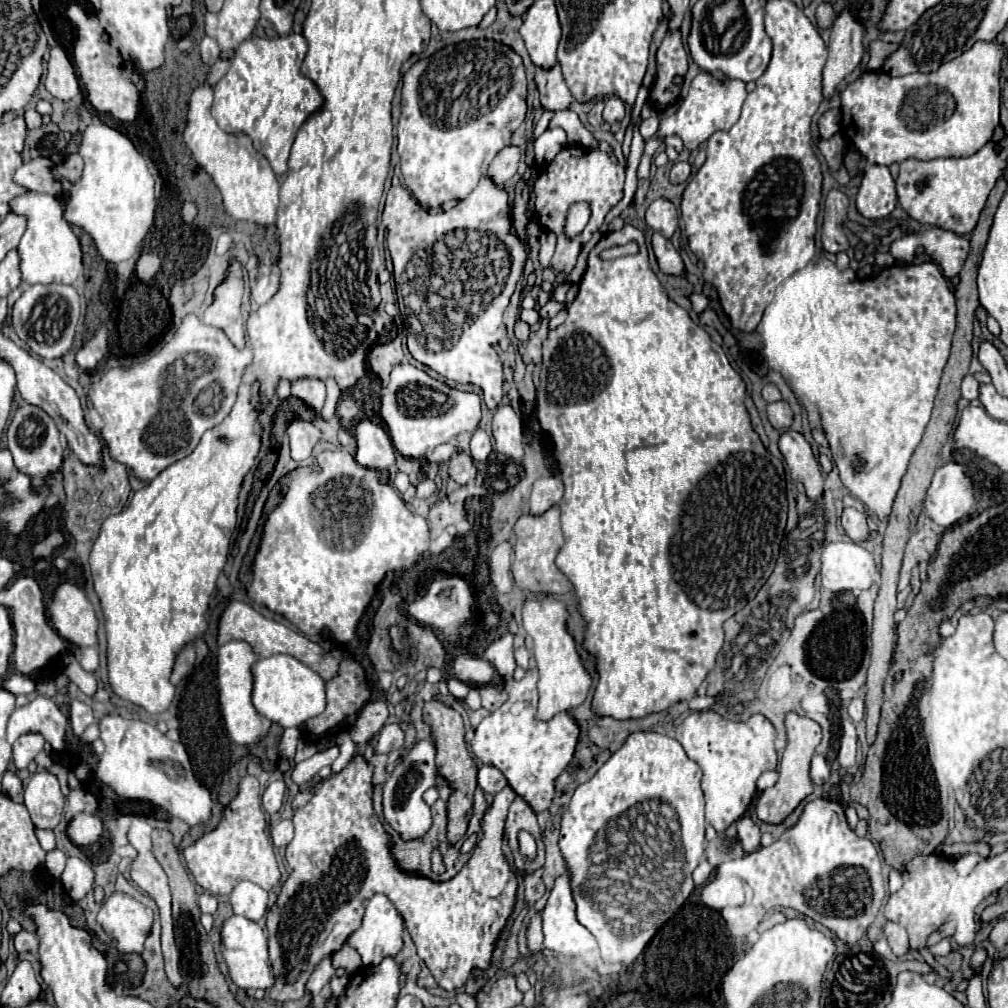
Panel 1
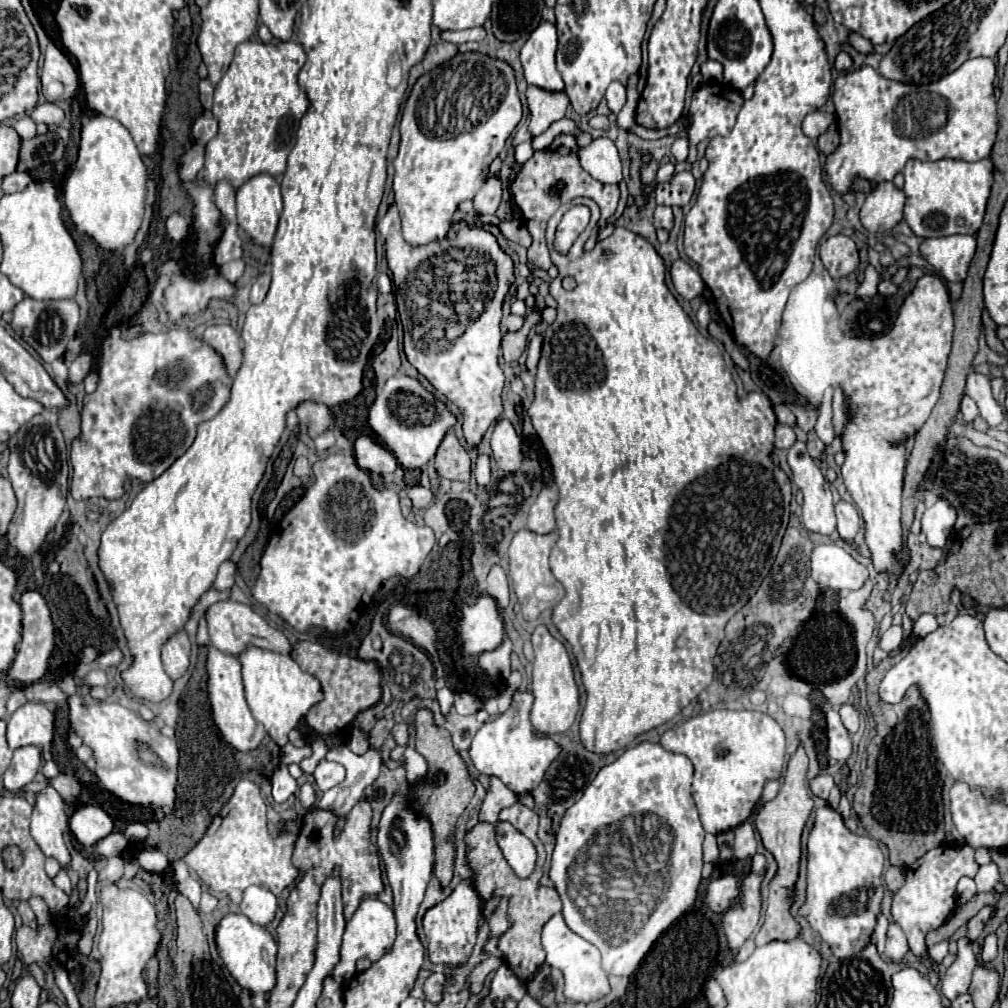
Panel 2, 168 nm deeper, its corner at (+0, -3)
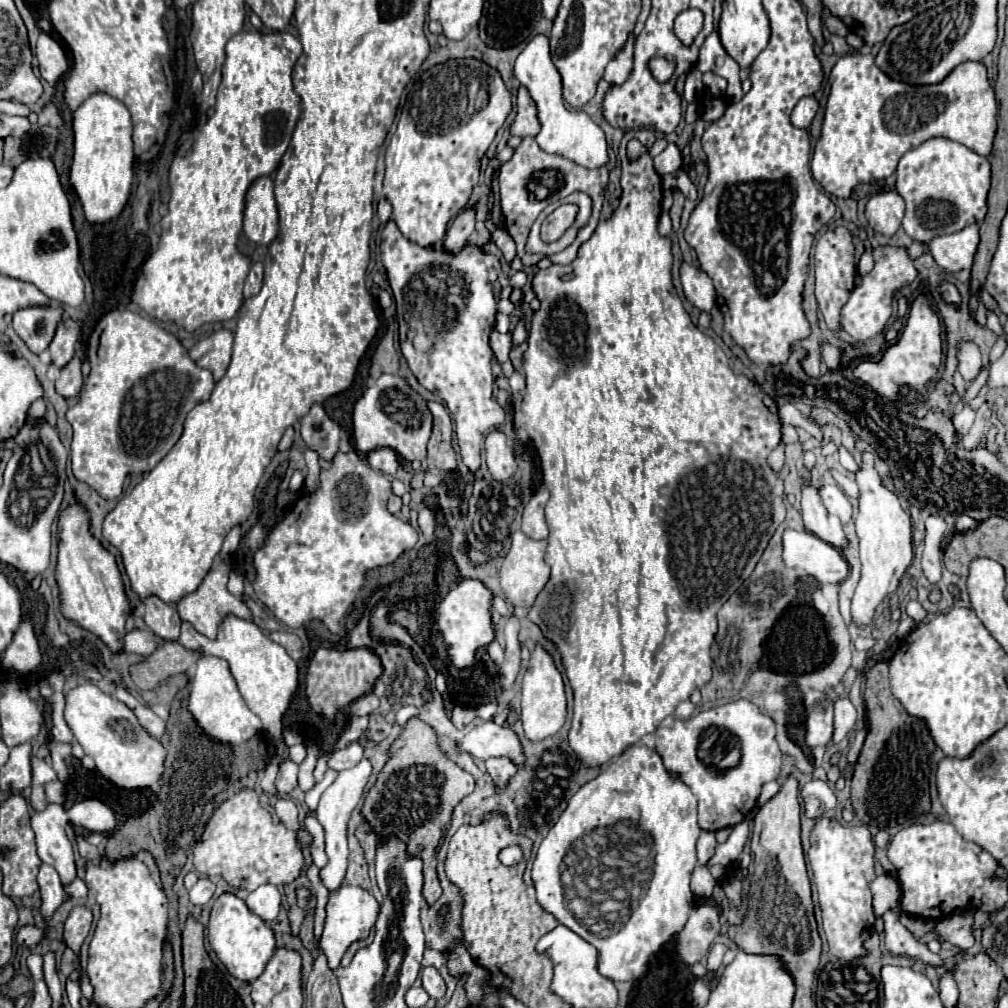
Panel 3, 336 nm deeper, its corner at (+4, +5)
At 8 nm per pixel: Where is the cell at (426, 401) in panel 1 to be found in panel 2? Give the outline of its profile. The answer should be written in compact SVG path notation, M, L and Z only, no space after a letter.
M397 374L387 380L381 394L369 408L369 428L395 454L403 468L421 468L437 452L443 436L455 424L453 414L433 394L429 394L417 380Z

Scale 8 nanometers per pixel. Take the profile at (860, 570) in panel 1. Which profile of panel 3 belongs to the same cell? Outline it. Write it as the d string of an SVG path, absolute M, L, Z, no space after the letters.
M785 530L783 560L789 568L803 570L825 584L843 582L849 576L849 564L841 550L811 532Z

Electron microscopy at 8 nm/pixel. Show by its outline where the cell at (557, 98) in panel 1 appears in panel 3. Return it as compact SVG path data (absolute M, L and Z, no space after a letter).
M521 86L517 94L517 116L511 124L511 134L525 138L525 136L537 136L539 130L541 130L541 122L537 118L537 106L529 96L527 88Z

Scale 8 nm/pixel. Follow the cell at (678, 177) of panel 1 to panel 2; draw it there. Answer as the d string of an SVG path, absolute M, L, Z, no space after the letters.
M679 172L669 182L655 186L655 200L657 204L665 206L685 206L689 204L695 192L695 178L691 172Z

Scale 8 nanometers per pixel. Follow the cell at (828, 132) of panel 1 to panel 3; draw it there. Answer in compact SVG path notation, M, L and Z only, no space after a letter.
M803 98L795 108L793 108L793 114L791 114L791 122L793 126L797 128L809 128L811 122L813 122L813 116L817 112L819 104L815 98Z

